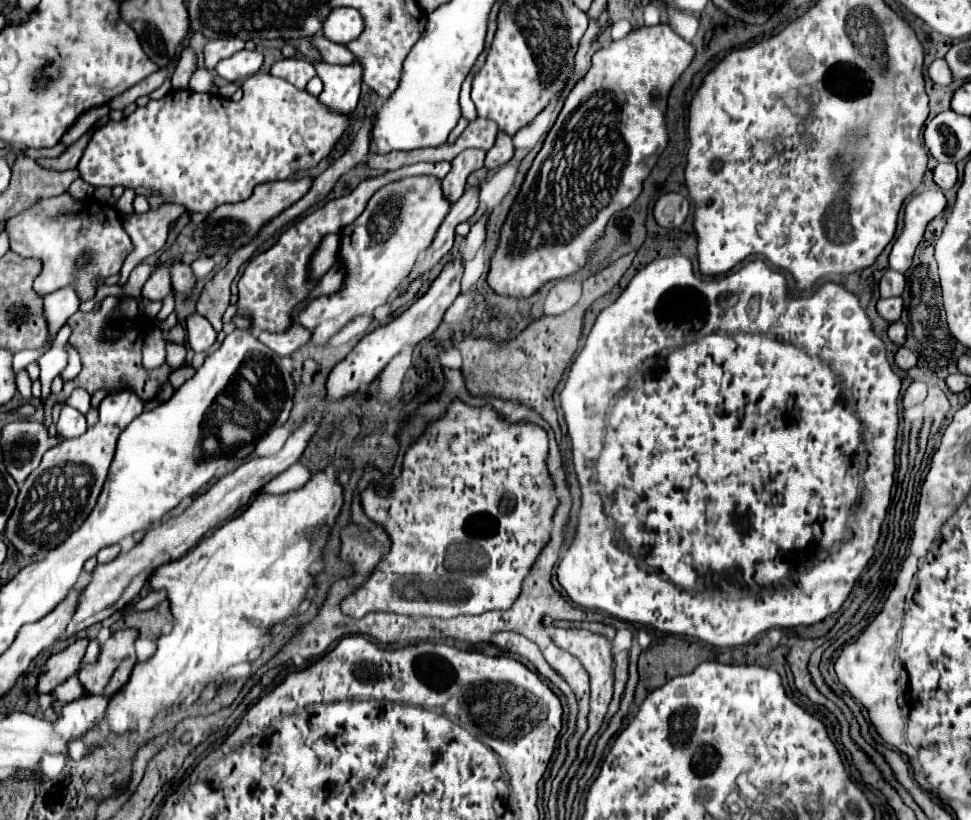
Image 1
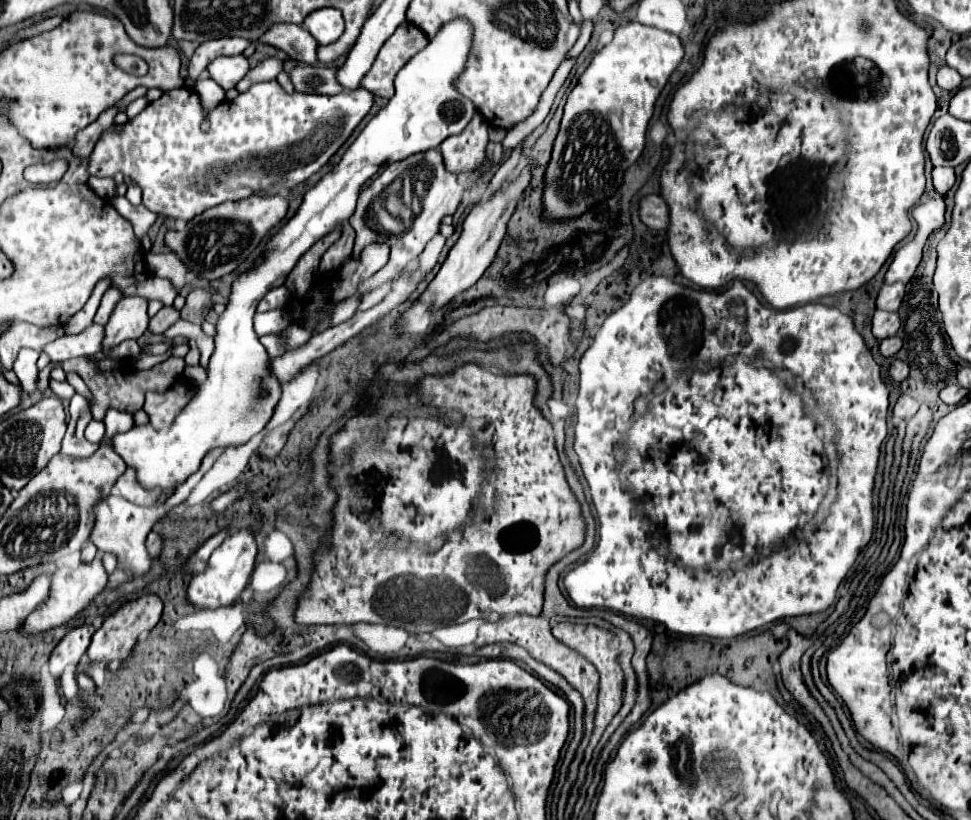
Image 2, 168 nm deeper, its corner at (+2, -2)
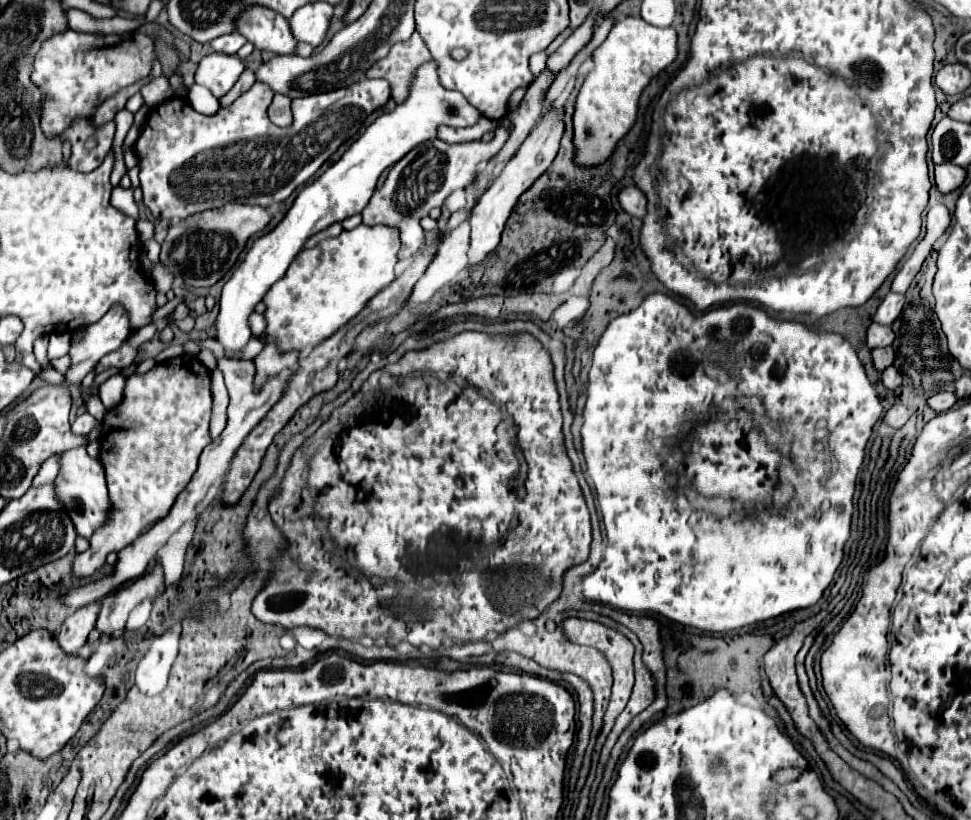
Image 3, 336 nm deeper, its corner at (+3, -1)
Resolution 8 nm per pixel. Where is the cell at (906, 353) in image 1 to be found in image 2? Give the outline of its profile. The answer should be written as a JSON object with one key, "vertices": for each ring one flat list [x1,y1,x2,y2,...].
{"vertices":[[895,359,895,361,893,361,893,365,891,365,891,369,889,369,889,375,891,375,891,379,893,379,893,381,901,383,901,381,903,381,903,379,907,379,907,375,909,375,909,367,907,367,907,363,903,363,903,361]]}

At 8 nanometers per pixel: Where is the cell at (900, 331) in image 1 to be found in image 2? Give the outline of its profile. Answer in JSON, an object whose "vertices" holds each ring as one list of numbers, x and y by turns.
{"vertices":[[887,337,885,341,879,343,879,351,883,357,893,357,901,349,901,339,899,337]]}

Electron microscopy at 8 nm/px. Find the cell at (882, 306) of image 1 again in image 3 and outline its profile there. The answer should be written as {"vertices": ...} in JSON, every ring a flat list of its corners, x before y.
{"vertices":[[872,322,868,328,868,338,866,344,868,348,878,348,878,346,890,346,894,340,894,332,890,326,882,326,878,322]]}

